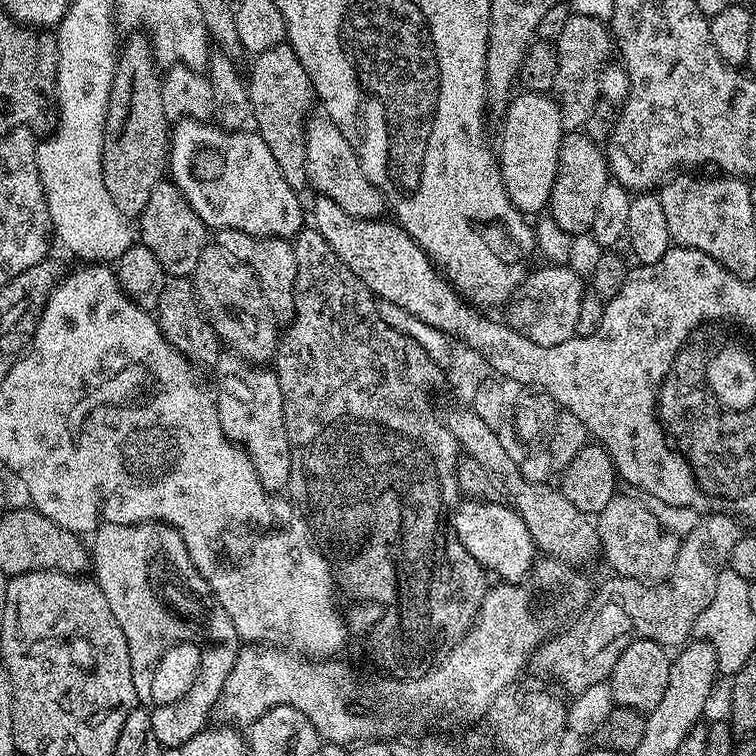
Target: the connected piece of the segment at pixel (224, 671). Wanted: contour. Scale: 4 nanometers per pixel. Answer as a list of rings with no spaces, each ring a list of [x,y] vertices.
[[[104,522],[95,529],[92,538],[93,540],[90,540],[90,564],[94,572],[96,568],[94,579],[99,584],[102,594],[106,594],[106,602],[110,602],[110,614],[114,614],[118,626],[122,626],[122,634],[126,638],[126,646],[130,650],[130,670],[134,678],[136,699],[152,713],[154,734],[161,746],[173,748],[190,738],[194,738],[194,734],[204,731],[209,723],[208,715],[213,715],[216,703],[220,701],[226,678],[234,670],[234,662],[240,653],[242,641],[236,634],[236,627],[230,618],[230,614],[220,605],[207,580],[202,578],[202,574],[194,566],[194,562],[186,550],[186,542],[180,537],[180,531],[177,528],[159,522],[141,522],[139,524],[109,524]]]

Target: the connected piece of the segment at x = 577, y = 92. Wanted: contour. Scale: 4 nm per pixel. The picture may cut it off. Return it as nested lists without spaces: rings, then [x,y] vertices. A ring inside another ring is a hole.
[[[572,14],[566,26],[562,29],[562,34],[554,42],[556,53],[558,54],[558,75],[554,77],[554,86],[552,92],[556,107],[560,109],[560,121],[565,130],[583,129],[586,118],[590,118],[590,110],[600,103],[602,97],[600,94],[600,71],[613,59],[614,41],[609,25],[604,20],[594,17],[584,17]]]

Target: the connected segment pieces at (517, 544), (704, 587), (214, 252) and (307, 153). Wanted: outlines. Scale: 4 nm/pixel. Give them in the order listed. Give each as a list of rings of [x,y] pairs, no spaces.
[[[465,499],[460,503],[455,505],[451,513],[450,527],[462,542],[465,551],[469,552],[489,573],[497,572],[501,581],[523,580],[532,571],[538,549],[532,541],[530,530],[526,530],[526,522],[522,522],[515,508],[504,502],[483,500]]]
[[[722,512],[705,515],[684,532],[668,579],[645,582],[613,575],[612,580],[595,589],[579,616],[538,649],[531,658],[531,667],[561,684],[567,695],[574,697],[582,690],[590,690],[590,686],[605,683],[614,670],[614,662],[618,662],[630,642],[653,640],[665,646],[683,645],[692,636],[698,614],[714,598],[718,574],[724,572],[728,556],[741,538],[740,527],[741,521],[735,515]]]
[[[209,242],[204,245],[202,258],[198,258],[194,283],[204,317],[216,331],[221,345],[229,344],[232,347],[229,349],[249,364],[267,365],[276,355],[278,325],[274,314],[270,314],[270,306],[266,306],[254,270],[234,258],[234,254],[222,250],[222,246]]]
[[[309,119],[304,133],[304,174],[309,185],[317,189],[319,195],[330,198],[346,210],[348,216],[357,216],[363,220],[374,220],[385,215],[386,201],[379,190],[373,186],[360,169],[360,159],[350,142],[344,137],[331,120]]]

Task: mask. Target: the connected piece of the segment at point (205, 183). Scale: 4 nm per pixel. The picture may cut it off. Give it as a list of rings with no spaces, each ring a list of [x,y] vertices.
[[[181,120],[170,132],[166,168],[176,189],[209,229],[229,228],[288,240],[305,227],[301,197],[286,186],[274,154],[255,131],[225,132],[212,122]]]

